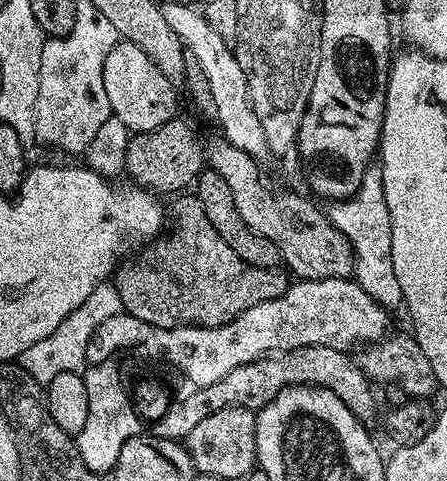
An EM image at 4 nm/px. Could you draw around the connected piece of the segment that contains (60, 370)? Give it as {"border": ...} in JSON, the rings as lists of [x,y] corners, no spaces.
{"border":[[[106,282],[95,286],[91,298],[87,298],[83,306],[71,310],[71,314],[67,314],[67,318],[63,318],[63,322],[59,322],[59,326],[55,326],[55,330],[51,330],[51,334],[43,338],[43,342],[35,342],[35,346],[23,350],[23,354],[19,357],[21,368],[27,370],[27,374],[31,374],[31,378],[35,378],[35,382],[39,382],[42,386],[48,386],[51,378],[55,378],[58,374],[81,372],[85,367],[87,346],[95,330],[99,330],[99,326],[103,326],[107,318],[115,318],[122,315],[122,312],[116,283]]]}

